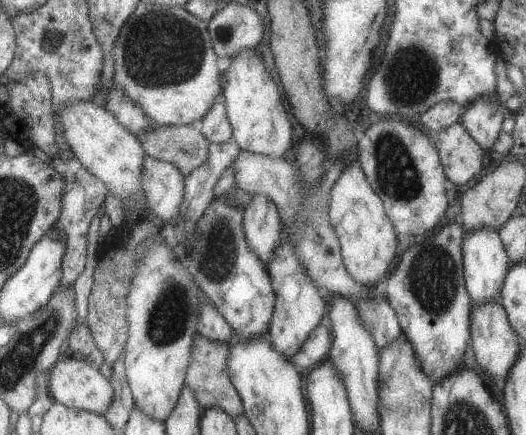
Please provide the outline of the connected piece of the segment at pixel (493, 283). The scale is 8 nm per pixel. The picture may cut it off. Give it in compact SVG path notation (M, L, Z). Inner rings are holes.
M488 226L469 231L463 239L462 253L464 281L470 300L474 303L500 301L501 289L509 266L509 255L500 239L499 231Z

